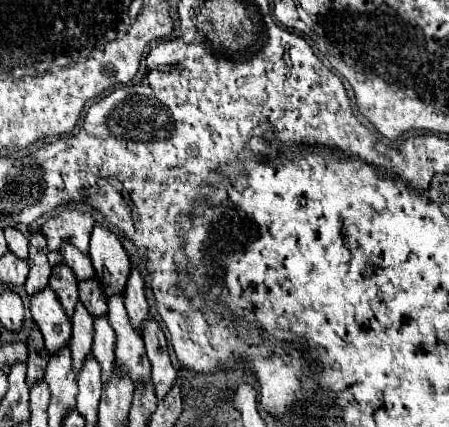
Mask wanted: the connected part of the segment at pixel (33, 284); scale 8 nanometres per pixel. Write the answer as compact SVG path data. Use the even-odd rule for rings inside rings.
M38 231L34 233L34 237L30 239L30 257L28 257L28 265L30 265L30 275L24 283L28 295L44 289L48 285L52 267L46 259L48 255L48 247L46 247L46 237Z

